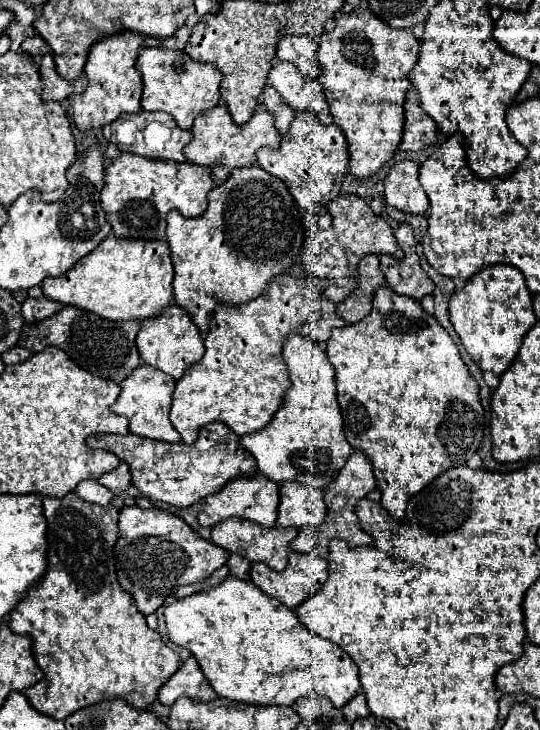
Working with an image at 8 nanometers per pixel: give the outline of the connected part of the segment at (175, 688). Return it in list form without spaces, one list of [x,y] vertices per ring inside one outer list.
[[[189,656],[181,668],[159,688],[159,702],[165,706],[171,706],[179,696],[189,696],[193,700],[215,700],[217,694],[205,680],[197,660]]]

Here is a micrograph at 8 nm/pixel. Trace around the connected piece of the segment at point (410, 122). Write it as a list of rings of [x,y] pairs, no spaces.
[[[409,88],[405,98],[405,126],[399,148],[401,150],[423,150],[437,140],[437,124],[421,110],[417,94]]]

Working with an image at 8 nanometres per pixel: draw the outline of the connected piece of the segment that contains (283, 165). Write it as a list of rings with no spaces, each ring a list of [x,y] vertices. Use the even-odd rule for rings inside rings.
[[[297,112],[287,134],[281,140],[279,150],[261,148],[257,152],[257,162],[269,174],[287,182],[291,196],[305,212],[314,215],[323,210],[329,200],[337,198],[341,192],[341,182],[349,172],[349,150],[347,138],[335,124],[323,126],[317,122],[315,112]]]

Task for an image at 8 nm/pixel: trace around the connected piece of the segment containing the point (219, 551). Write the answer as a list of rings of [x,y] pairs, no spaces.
[[[125,506],[119,514],[119,540],[115,544],[115,560],[117,560],[117,578],[121,586],[131,592],[137,610],[141,614],[153,614],[165,598],[173,596],[179,586],[195,584],[207,580],[217,568],[221,568],[229,558],[229,552],[221,546],[203,540],[183,518],[169,514],[161,508],[139,508],[139,506]]]

